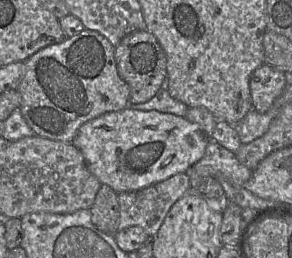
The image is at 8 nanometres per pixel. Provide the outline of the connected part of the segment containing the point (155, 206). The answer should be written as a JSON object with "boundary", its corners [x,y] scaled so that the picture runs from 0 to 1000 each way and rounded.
{"boundary":[[[613,671],[469,740],[404,748],[404,895],[479,876],[524,922],[592,791],[647,733],[647,686],[637,671]]]}

